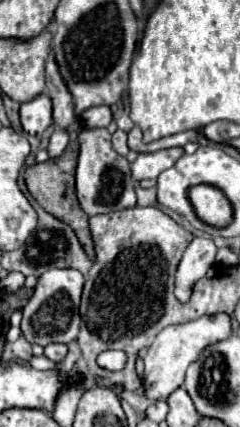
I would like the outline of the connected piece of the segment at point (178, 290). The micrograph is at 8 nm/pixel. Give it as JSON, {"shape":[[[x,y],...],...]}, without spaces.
{"shape":[[[195,237],[189,243],[175,275],[175,295],[181,303],[189,301],[193,283],[205,277],[205,273],[213,267],[215,255],[217,255],[217,247],[211,237]]]}

